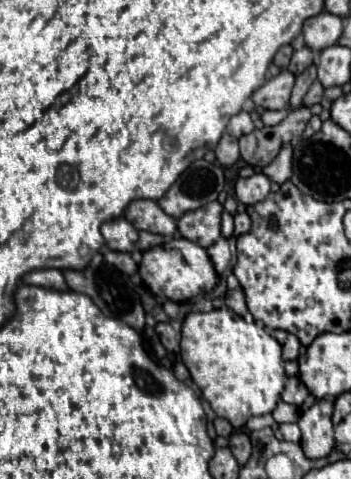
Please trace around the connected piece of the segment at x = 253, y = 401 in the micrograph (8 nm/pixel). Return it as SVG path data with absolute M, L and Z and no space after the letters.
M229 308L191 312L183 322L181 358L213 412L227 418L235 428L241 428L251 416L275 410L285 372L281 344L263 326L245 322Z

